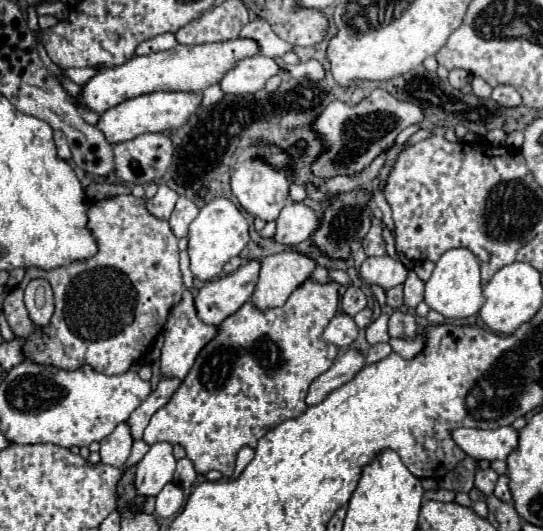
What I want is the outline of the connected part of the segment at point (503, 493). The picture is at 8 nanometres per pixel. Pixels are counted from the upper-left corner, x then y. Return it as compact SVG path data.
M500 476L498 478L498 484L496 484L496 490L494 490L494 494L500 498L500 500L504 500L504 502L512 502L512 494L510 494L510 488L508 488L508 476Z

